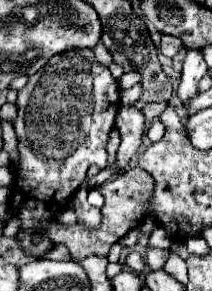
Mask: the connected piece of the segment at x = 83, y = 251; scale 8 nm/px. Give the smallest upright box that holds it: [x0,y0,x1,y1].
[42,167,154,261]

